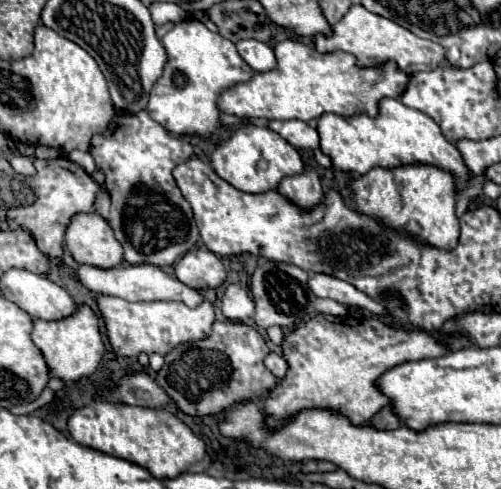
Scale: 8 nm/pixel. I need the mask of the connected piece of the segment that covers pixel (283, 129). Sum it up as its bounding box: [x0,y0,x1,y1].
[268,120,320,150]

